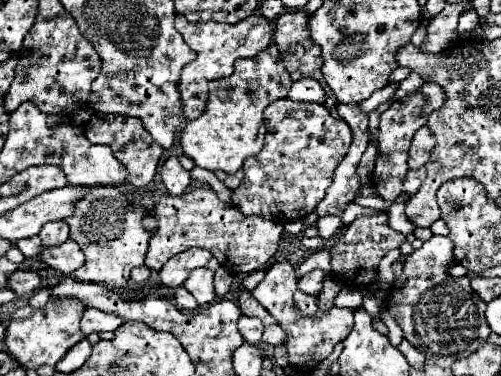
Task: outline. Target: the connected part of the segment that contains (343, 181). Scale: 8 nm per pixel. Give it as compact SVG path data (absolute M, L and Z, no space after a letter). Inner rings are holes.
M338 104L338 114L352 128L358 126L358 130L352 130L354 142L352 142L346 158L340 162L338 170L334 172L334 182L330 184L324 200L316 208L318 216L342 216L344 208L360 194L360 190L364 186L360 182L360 176L356 174L356 168L368 146L368 114L362 112L362 108L356 104L354 106ZM356 116L358 116L358 122L356 122Z

